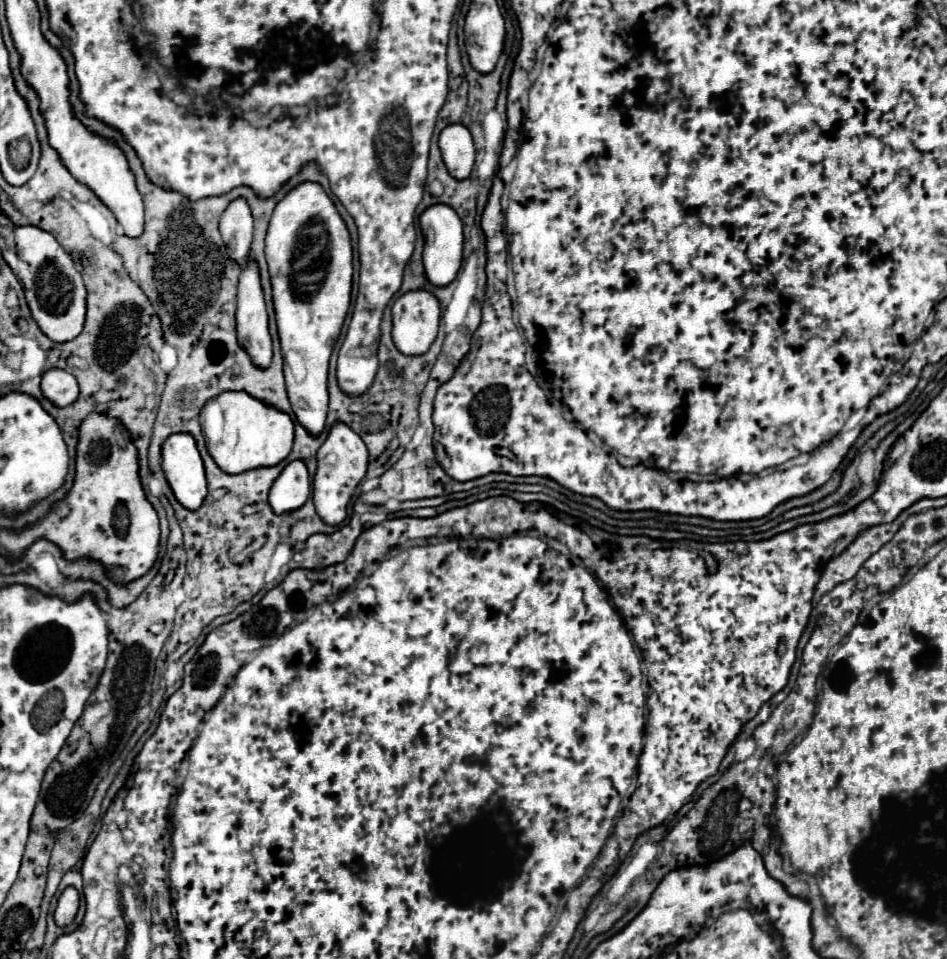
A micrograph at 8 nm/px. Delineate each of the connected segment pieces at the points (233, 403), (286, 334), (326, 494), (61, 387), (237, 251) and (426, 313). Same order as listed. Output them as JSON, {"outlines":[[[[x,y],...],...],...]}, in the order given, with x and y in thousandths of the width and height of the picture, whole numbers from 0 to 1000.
{"outlines":[[[[235,409],[221,417],[212,428],[212,448],[219,469],[238,494],[254,494],[267,488],[284,488],[299,482],[309,465],[309,440],[261,409]]],[[[322,190],[309,196],[293,215],[284,231],[282,248],[280,248],[280,269],[286,286],[288,300],[288,321],[290,334],[297,355],[297,369],[305,377],[301,377],[301,403],[307,419],[307,428],[314,440],[328,453],[337,455],[343,446],[345,434],[345,382],[352,367],[352,361],[358,352],[364,327],[369,323],[371,313],[371,250],[364,231],[360,229],[352,209],[343,202],[337,192]]],[[[354,442],[335,471],[335,492],[329,502],[329,520],[343,546],[358,548],[366,540],[369,521],[388,492],[388,467],[383,459],[364,442]]],[[[54,384],[54,386],[50,386],[45,390],[43,409],[52,419],[56,419],[61,424],[77,421],[81,417],[81,413],[83,413],[79,392],[64,386],[64,384]]],[[[250,206],[248,211],[244,211],[242,217],[235,221],[231,240],[240,257],[240,267],[248,275],[257,277],[267,250],[267,227],[257,206]]],[[[436,302],[436,304],[430,304],[430,307],[421,309],[417,313],[413,325],[415,325],[415,346],[413,346],[413,350],[415,350],[415,357],[417,357],[419,365],[428,371],[449,369],[461,352],[464,332],[466,332],[464,313],[451,302]]]]}

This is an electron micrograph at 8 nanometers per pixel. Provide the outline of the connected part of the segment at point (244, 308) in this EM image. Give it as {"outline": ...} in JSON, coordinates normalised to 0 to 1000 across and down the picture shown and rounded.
{"outline":[[[261,273],[254,288],[252,288],[248,332],[250,332],[250,357],[252,357],[252,361],[259,363],[259,367],[263,369],[267,380],[271,380],[271,384],[282,384],[286,380],[286,350],[284,350],[284,342],[282,342],[282,323],[280,323],[280,315],[278,315],[273,279],[269,273]]]}

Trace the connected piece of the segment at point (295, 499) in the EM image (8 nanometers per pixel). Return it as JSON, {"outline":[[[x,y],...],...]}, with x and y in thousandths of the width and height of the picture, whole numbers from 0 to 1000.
{"outline":[[[318,480],[301,486],[297,496],[284,511],[284,526],[290,536],[303,536],[318,530],[328,515],[326,494]]]}

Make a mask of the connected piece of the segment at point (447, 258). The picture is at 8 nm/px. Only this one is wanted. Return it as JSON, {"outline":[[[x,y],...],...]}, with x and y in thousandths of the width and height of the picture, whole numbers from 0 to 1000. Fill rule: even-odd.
{"outline":[[[459,213],[459,215],[451,217],[445,223],[442,234],[445,234],[447,240],[455,238],[457,244],[459,244],[457,257],[449,257],[449,261],[447,261],[447,275],[449,275],[451,292],[457,298],[468,300],[468,298],[472,298],[480,292],[480,288],[487,279],[487,273],[489,273],[489,234],[487,234],[483,221],[476,215],[470,215],[470,213]]]}

